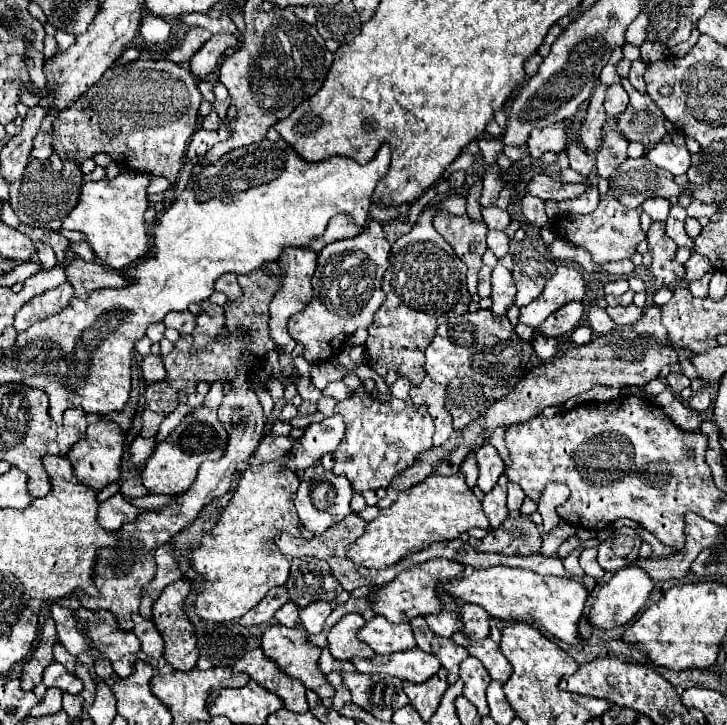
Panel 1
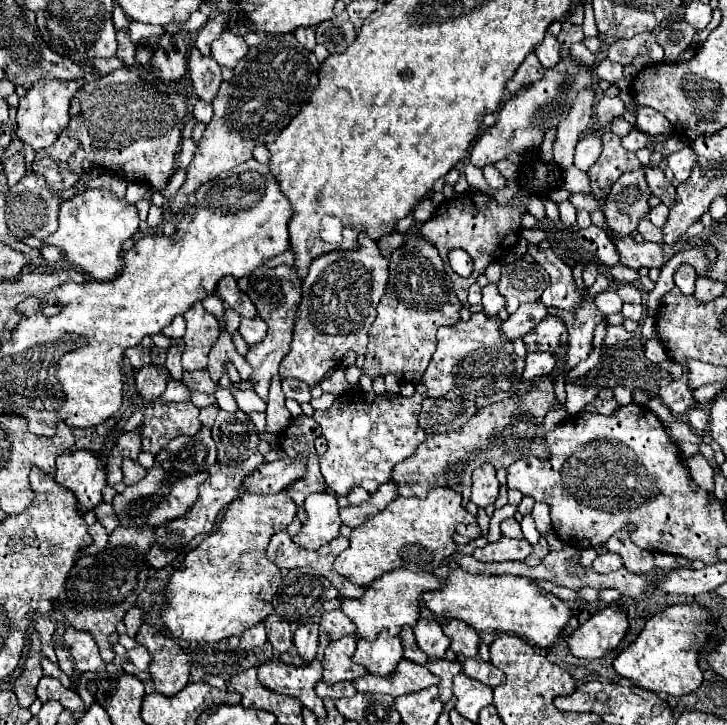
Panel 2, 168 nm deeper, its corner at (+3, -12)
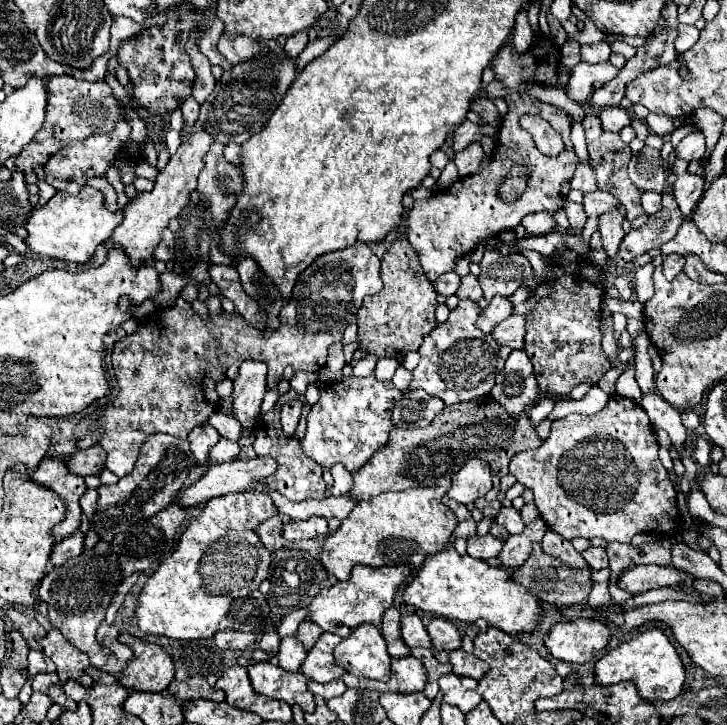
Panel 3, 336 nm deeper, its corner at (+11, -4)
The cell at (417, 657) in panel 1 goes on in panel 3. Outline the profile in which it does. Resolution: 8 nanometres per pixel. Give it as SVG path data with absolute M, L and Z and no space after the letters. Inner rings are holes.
M414 656L406 658L392 658L392 674L390 680L358 680L352 674L344 674L342 682L348 688L368 688L368 690L378 690L378 692L418 692L424 690L426 686L426 668L416 660Z

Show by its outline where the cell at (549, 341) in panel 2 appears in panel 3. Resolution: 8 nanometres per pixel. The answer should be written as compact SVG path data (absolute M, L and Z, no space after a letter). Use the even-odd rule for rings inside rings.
M514 314L496 326L492 336L502 346L506 344L514 350L522 350L524 348L524 332L526 332L526 318L522 314Z

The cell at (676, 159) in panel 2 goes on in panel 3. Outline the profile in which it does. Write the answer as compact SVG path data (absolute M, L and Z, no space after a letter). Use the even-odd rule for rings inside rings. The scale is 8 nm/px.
M694 132L688 134L686 138L682 138L682 142L674 148L676 158L682 158L686 162L690 160L700 160L704 154L704 134L702 132Z

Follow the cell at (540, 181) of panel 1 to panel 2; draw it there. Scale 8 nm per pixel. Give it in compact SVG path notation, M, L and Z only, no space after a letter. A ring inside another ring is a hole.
M572 194L570 202L576 206L576 210L586 210L590 214L602 208L602 202L596 200L592 194Z

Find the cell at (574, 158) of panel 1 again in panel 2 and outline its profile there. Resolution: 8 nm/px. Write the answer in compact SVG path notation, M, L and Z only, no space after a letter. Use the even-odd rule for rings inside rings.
M586 134L578 144L576 144L576 154L574 154L574 166L586 172L594 160L602 152L602 138L598 134Z

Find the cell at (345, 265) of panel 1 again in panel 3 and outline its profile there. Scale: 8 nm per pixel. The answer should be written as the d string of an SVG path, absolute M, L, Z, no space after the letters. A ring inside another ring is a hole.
M356 242L354 246L344 248L340 252L320 256L298 276L290 300L280 310L280 328L268 330L264 332L264 336L244 318L240 318L240 312L224 312L220 316L214 316L210 322L204 322L190 302L178 298L172 304L172 308L162 310L158 318L152 316L150 320L142 322L134 334L128 334L112 348L112 366L116 372L120 392L114 404L98 418L98 424L102 422L106 428L102 440L98 442L108 454L106 468L122 478L128 472L132 472L140 456L140 444L144 444L144 440L148 440L148 436L152 436L154 432L186 438L194 426L204 424L208 416L218 408L214 384L224 378L230 364L240 364L246 358L266 362L268 388L274 388L278 384L278 380L282 378L282 370L286 366L304 372L320 372L326 364L330 344L340 342L344 326L354 324L358 320L358 310L362 308L364 296L376 294L380 292L380 288L382 288L380 268L370 268L368 244Z

